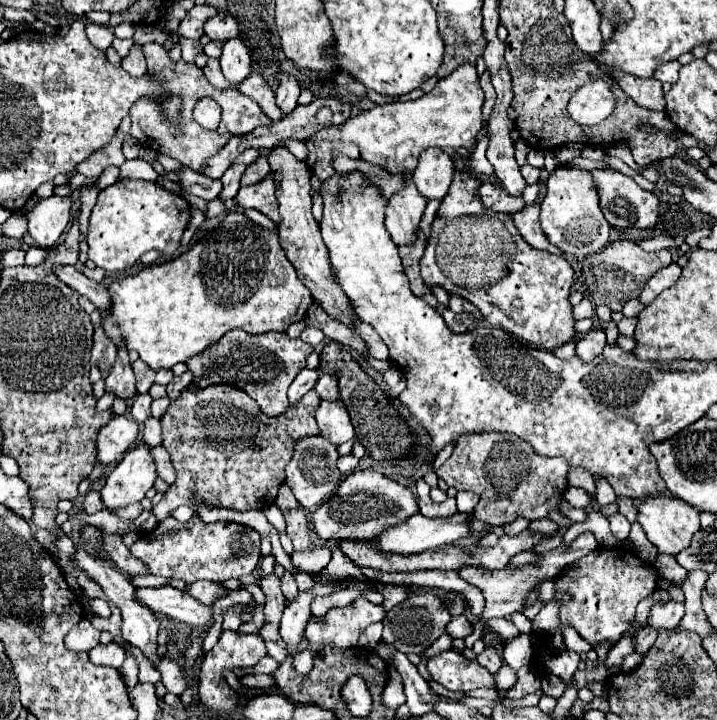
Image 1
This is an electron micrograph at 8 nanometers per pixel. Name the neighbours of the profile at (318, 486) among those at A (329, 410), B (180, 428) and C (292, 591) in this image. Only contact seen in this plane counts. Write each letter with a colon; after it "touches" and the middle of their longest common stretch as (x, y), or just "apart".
A: touches (328, 440)
B: touches (291, 457)
C: apart

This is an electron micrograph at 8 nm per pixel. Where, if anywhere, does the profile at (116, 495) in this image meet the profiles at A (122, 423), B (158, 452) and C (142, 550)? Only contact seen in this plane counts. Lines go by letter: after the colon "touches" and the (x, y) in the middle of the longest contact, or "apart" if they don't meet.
A: touches (124, 453)
B: touches (154, 461)
C: apart

